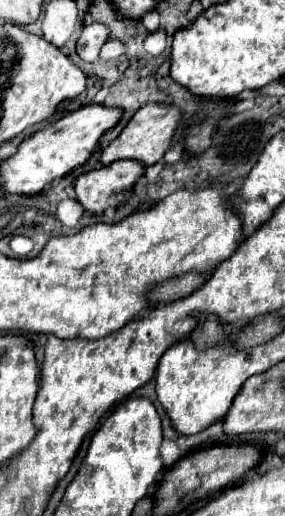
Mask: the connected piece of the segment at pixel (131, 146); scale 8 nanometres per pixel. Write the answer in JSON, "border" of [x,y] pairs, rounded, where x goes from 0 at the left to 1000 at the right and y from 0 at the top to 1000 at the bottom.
{"border":[[[516,200],[516,203],[502,203],[453,231],[453,238],[411,262],[411,269],[396,269],[361,289],[361,297],[347,304],[347,316],[354,320],[389,320],[396,312],[467,308],[467,312],[488,312],[502,320],[544,320],[551,312],[565,312],[572,297],[593,289],[593,277],[600,277],[600,266],[607,266],[621,242],[628,242],[628,231],[635,231],[635,219],[607,203],[558,203],[558,200]]]}

